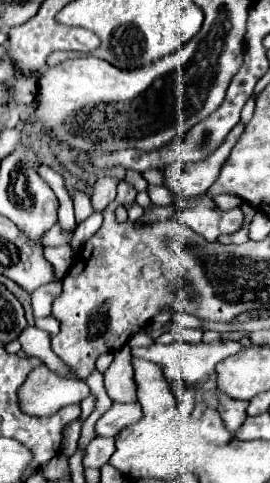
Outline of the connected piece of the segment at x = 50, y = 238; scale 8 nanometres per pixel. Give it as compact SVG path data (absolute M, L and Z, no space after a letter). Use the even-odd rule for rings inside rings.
M59 224L53 226L45 236L43 236L43 246L59 246L59 244L69 244L73 234L63 234Z

